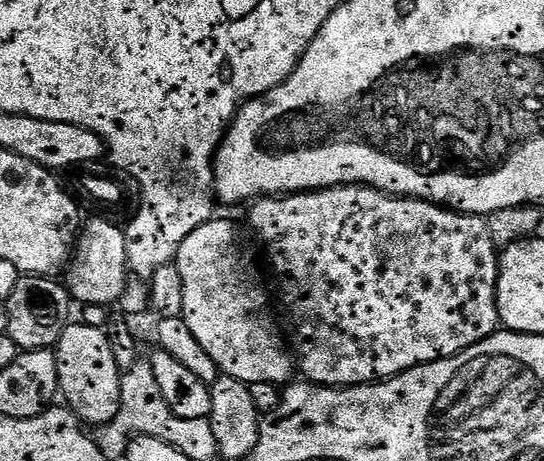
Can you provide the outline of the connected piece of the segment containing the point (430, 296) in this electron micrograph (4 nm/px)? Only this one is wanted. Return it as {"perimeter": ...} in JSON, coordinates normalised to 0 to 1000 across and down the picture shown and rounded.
{"perimeter":[[[638,401],[638,403],[632,403],[632,406],[597,406],[597,408],[596,408],[596,410],[594,410],[594,412],[592,412],[592,414],[551,414],[551,416],[548,416],[548,421],[546,421],[546,423],[520,423],[520,425],[517,425],[517,427],[476,427],[476,430],[472,430],[472,432],[469,432],[469,434],[465,434],[465,438],[461,438],[461,440],[460,440],[460,443],[458,443],[458,449],[460,449],[460,492],[461,492],[461,497],[463,497],[463,499],[467,499],[467,501],[469,501],[469,505],[471,505],[471,508],[474,508],[474,518],[476,518],[476,523],[478,523],[478,525],[482,525],[482,536],[483,536],[483,540],[485,540],[485,542],[489,542],[489,562],[491,562],[491,566],[493,566],[493,568],[496,568],[496,579],[498,579],[498,584],[500,584],[500,586],[504,586],[504,597],[506,597],[506,601],[507,601],[507,603],[511,603],[511,640],[509,640],[509,631],[507,631],[507,649],[509,649],[509,655],[511,655],[511,649],[513,649],[513,653],[515,653],[515,655],[518,655],[518,675],[520,675],[520,679],[522,679],[522,681],[526,681],[526,692],[528,692],[528,696],[529,696],[529,698],[533,698],[533,727],[531,727],[531,718],[529,718],[529,735],[531,735],[531,742],[533,742],[533,744],[535,744],[535,746],[537,746],[537,768],[539,768],[539,772],[540,772],[540,777],[542,777],[542,781],[544,781],[544,787],[546,787],[546,794],[548,794],[548,796],[550,796],[550,798],[551,798],[551,805],[557,805],[557,809],[559,809],[559,811],[563,811],[563,813],[557,813],[557,816],[561,816],[561,820],[563,820],[563,822],[564,822],[564,824],[568,824],[568,829],[572,829],[572,831],[581,831],[581,833],[586,833],[586,835],[590,835],[590,837],[594,837],[594,839],[662,839],[662,837],[665,837],[665,833],[667,833],[667,831],[686,831],[686,829],[689,829],[689,826],[700,826],[700,824],[704,824],[704,822],[721,822],[721,820],[724,820],[724,816],[726,816],[726,813],[741,813],[741,811],[743,811],[743,807],[746,807],[746,805],[754,805],[754,803],[756,803],[756,800],[757,800],[757,798],[759,798],[759,796],[770,796],[770,794],[772,794],[772,792],[779,792],[779,790],[781,790],[781,787],[792,787],[792,785],[794,785],[794,783],[801,783],[801,781],[803,781],[803,779],[822,779],[822,777],[824,777],[824,774],[831,774],[831,772],[833,772],[833,770],[844,770],[844,768],[846,768],[846,766],[847,766],[847,764],[849,764],[849,761],[851,761],[851,759],[853,759],[853,757],[860,757],[860,755],[862,755],[862,753],[866,753],[866,751],[868,751],[868,748],[875,748],[875,746],[877,746],[877,744],[881,744],[881,742],[882,742],[882,740],[890,740],[890,738],[892,738],[892,735],[893,735],[893,733],[897,733],[897,729],[899,729],[899,727],[906,727],[906,725],[910,725],[910,720],[914,720],[914,718],[915,718],[915,716],[917,716],[917,709],[919,709],[919,694],[917,694],[917,688],[915,688],[915,564],[917,564],[917,560],[919,560],[919,544],[917,544],[917,538],[914,538],[914,536],[910,536],[910,534],[908,534],[908,525],[906,525],[906,523],[904,523],[904,514],[903,514],[903,512],[901,512],[901,488],[899,488],[899,482],[895,482],[895,477],[893,477],[893,475],[892,475],[892,473],[888,473],[888,469],[884,469],[884,466],[853,466],[853,464],[849,464],[849,460],[846,460],[846,458],[831,458],[831,456],[827,456],[827,451],[824,451],[824,449],[816,449],[816,447],[811,447],[811,445],[807,445],[807,443],[803,443],[803,440],[792,440],[792,438],[789,438],[789,436],[785,436],[785,434],[779,434],[779,432],[757,432],[757,430],[752,430],[752,427],[733,427],[733,425],[730,425],[730,423],[713,423],[713,421],[710,421],[710,416],[706,416],[706,414],[693,414],[693,412],[691,412],[691,408],[689,408],[689,406],[675,406],[675,403],[671,403],[671,401]]]}

